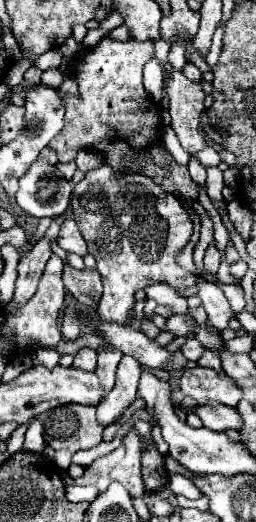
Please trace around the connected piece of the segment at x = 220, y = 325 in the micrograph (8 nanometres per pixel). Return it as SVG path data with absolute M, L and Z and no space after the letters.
M202 277L198 279L198 297L202 299L202 305L208 313L208 321L212 327L224 331L230 323L230 319L236 319L236 313L230 309L228 299L224 297L222 289L214 283L204 281Z

